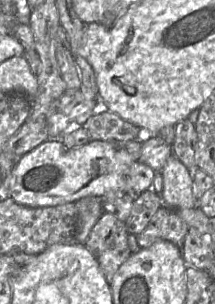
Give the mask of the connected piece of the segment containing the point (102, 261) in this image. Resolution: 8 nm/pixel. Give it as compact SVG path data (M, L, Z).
M104 212L84 244L98 261L109 284L120 266L132 254L128 246L128 235L126 222Z

